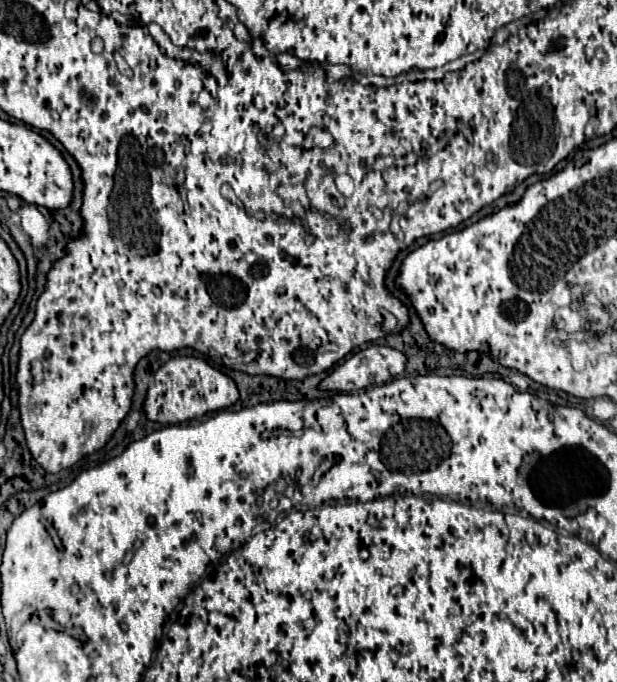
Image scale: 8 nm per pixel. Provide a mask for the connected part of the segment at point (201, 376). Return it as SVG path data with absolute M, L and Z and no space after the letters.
M174 356L156 372L156 384L148 390L148 396L144 400L144 412L154 422L176 424L202 418L208 412L224 410L226 406L236 404L238 398L240 392L236 388L236 382L228 374L210 366L204 358Z

